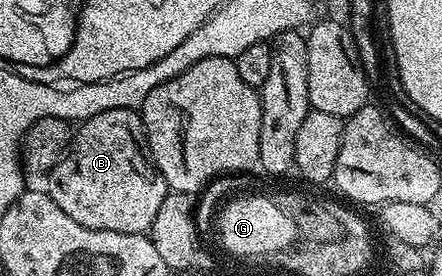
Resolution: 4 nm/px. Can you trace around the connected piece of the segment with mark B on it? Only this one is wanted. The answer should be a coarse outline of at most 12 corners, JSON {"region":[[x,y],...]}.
{"region":[[139,110],[78,123],[45,192],[85,228],[147,234],[169,187]]}

